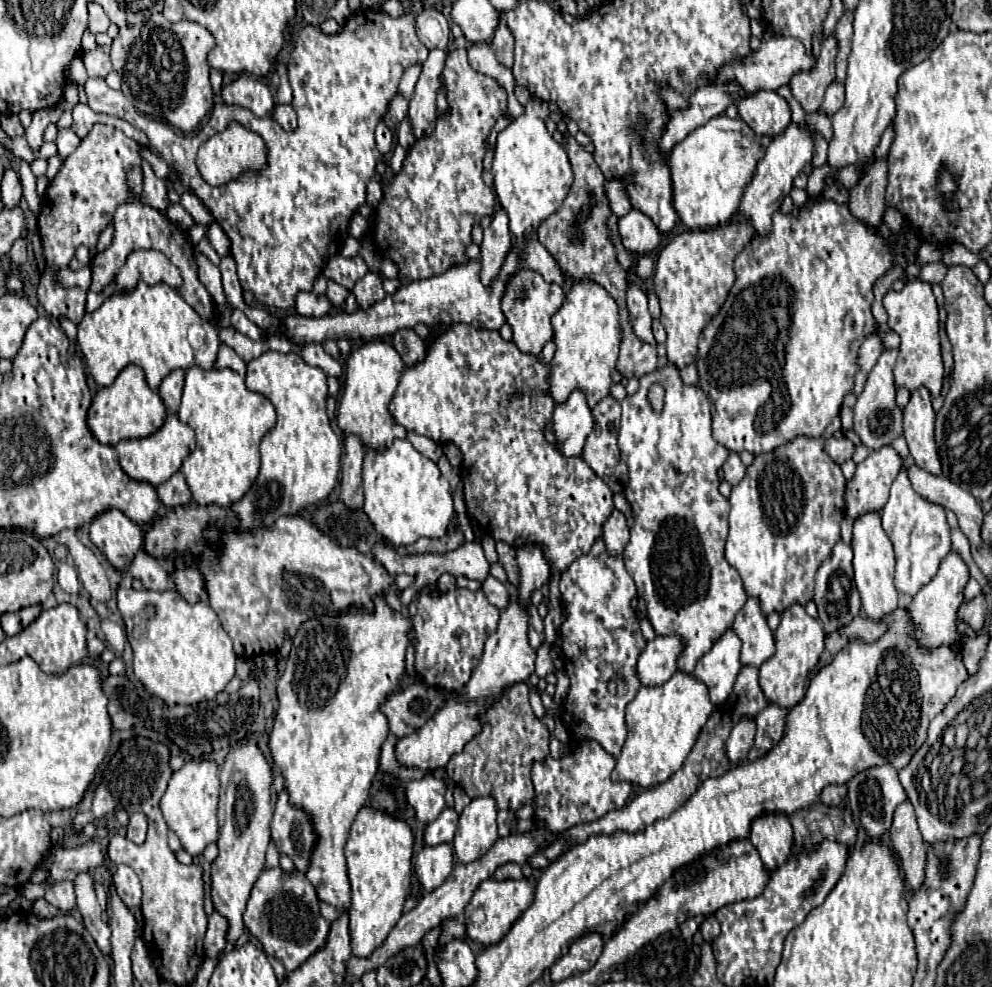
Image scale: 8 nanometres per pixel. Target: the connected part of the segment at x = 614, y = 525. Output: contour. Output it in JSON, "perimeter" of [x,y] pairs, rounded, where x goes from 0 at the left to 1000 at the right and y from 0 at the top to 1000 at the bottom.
{"perimeter":[[[618,518],[616,524],[610,530],[608,538],[608,548],[612,554],[612,560],[616,564],[626,564],[630,552],[634,550],[634,534],[630,528],[630,522],[624,518]]]}

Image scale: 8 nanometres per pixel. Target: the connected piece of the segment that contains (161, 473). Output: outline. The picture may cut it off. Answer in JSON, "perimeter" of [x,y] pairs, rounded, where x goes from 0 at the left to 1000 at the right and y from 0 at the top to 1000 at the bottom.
{"perimeter":[[[174,418],[168,420],[164,433],[146,443],[146,445],[130,445],[130,447],[120,447],[116,451],[116,455],[120,457],[120,467],[124,477],[134,485],[134,487],[146,487],[154,493],[166,489],[174,479],[178,479],[182,475],[184,465],[189,465],[195,459],[197,453],[197,437],[182,429]]]}

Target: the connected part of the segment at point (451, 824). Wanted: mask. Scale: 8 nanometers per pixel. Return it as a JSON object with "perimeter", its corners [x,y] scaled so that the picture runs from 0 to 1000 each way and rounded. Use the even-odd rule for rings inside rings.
{"perimeter":[[[451,818],[436,834],[430,836],[428,854],[434,858],[445,856],[445,854],[455,854],[459,840],[461,840],[461,830],[463,830],[463,826],[459,824],[459,820]]]}

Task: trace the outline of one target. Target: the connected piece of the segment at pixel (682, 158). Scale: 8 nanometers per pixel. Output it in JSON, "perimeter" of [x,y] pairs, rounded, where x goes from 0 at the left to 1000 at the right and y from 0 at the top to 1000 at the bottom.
{"perimeter":[[[725,117],[682,145],[674,155],[674,169],[678,179],[678,208],[686,224],[695,232],[715,232],[735,224],[743,214],[747,194],[759,177],[763,161],[767,161],[777,143],[779,139],[775,137],[763,139],[744,119],[735,121]]]}

